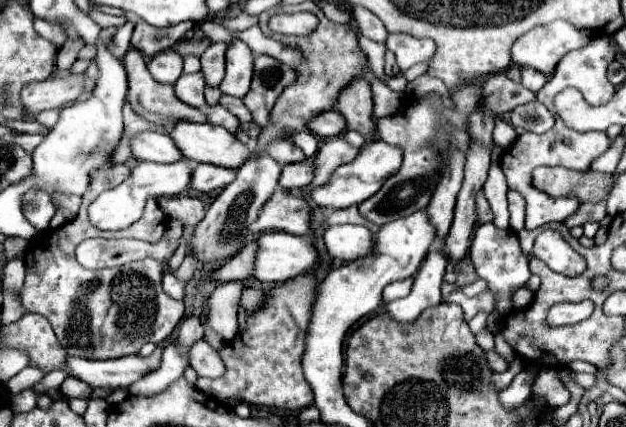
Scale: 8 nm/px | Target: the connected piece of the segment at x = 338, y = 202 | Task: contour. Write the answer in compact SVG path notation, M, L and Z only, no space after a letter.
M383 140L367 142L359 150L359 154L357 154L357 158L353 162L339 166L323 186L313 188L309 192L309 200L315 206L323 208L323 210L343 210L343 208L349 208L353 204L361 204L363 200L371 198L391 174L395 174L399 170L401 160L403 160L401 148L391 146L391 144L383 142Z

